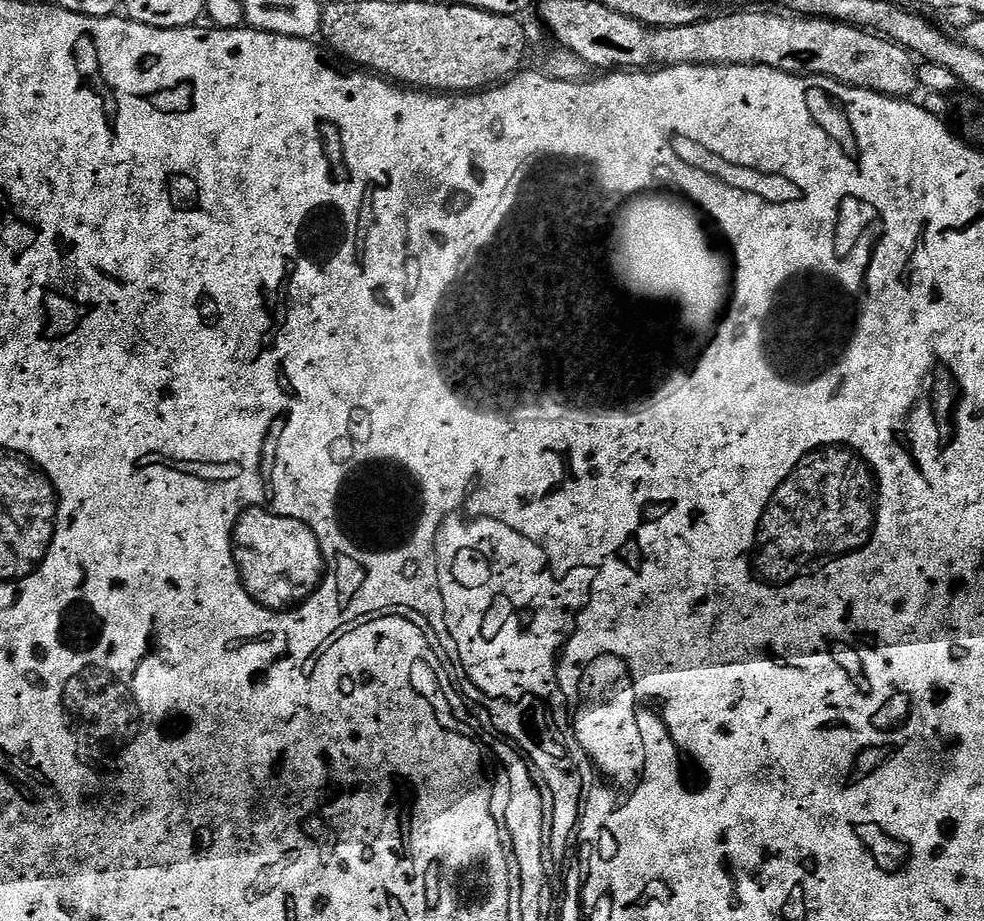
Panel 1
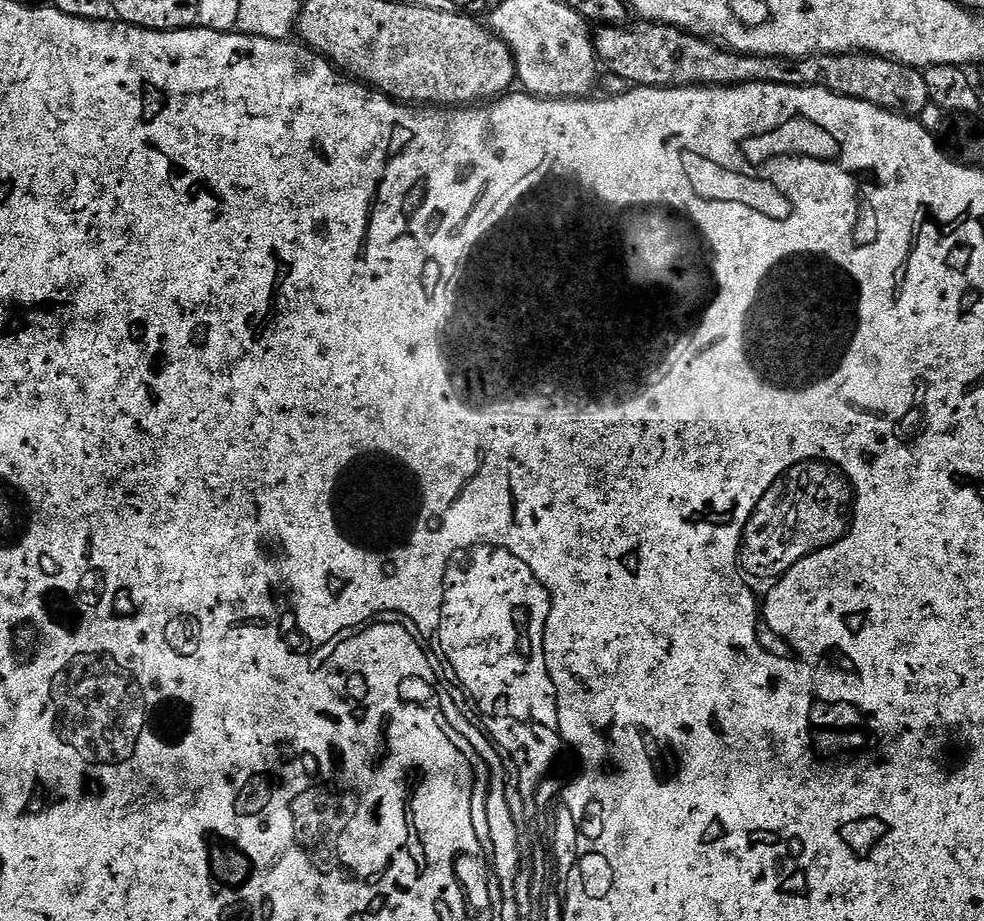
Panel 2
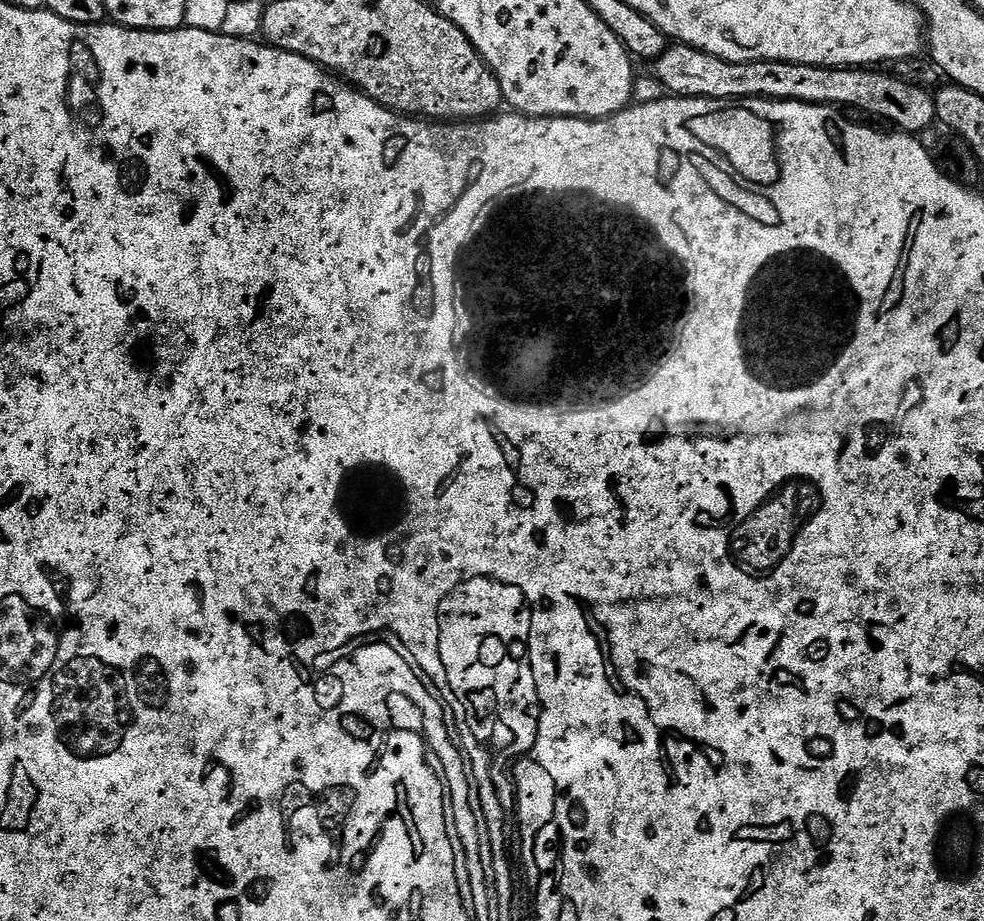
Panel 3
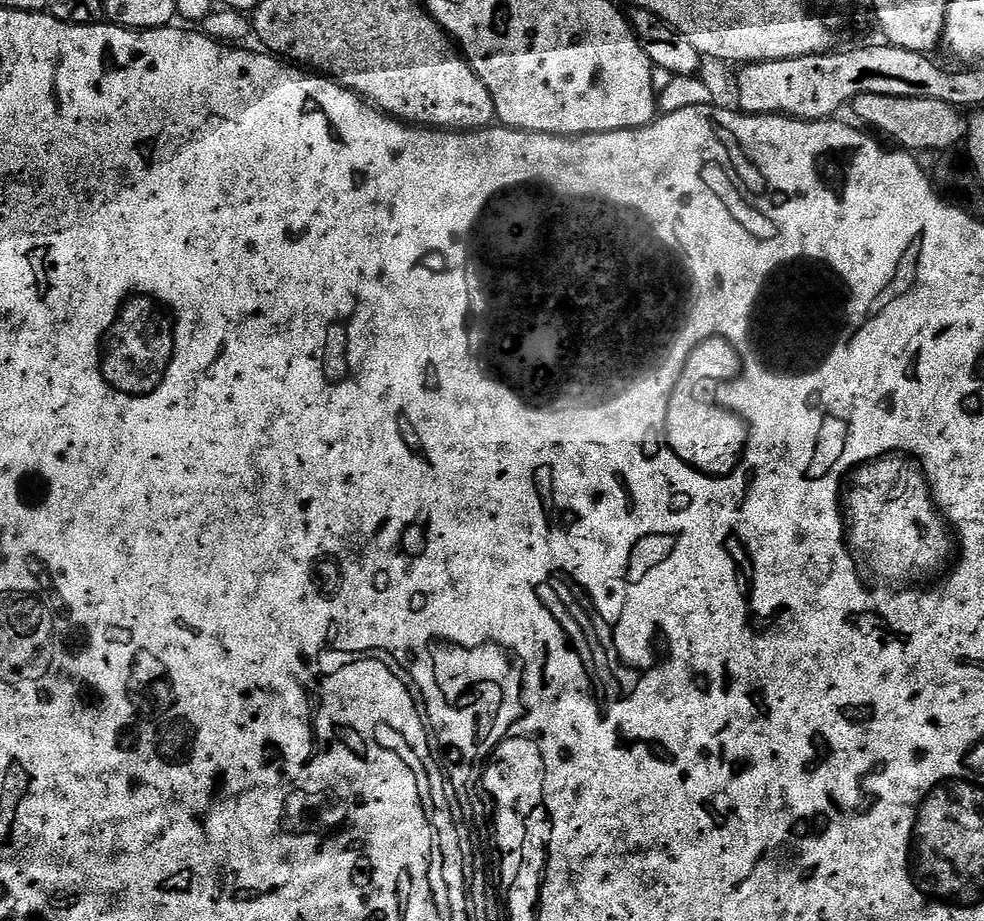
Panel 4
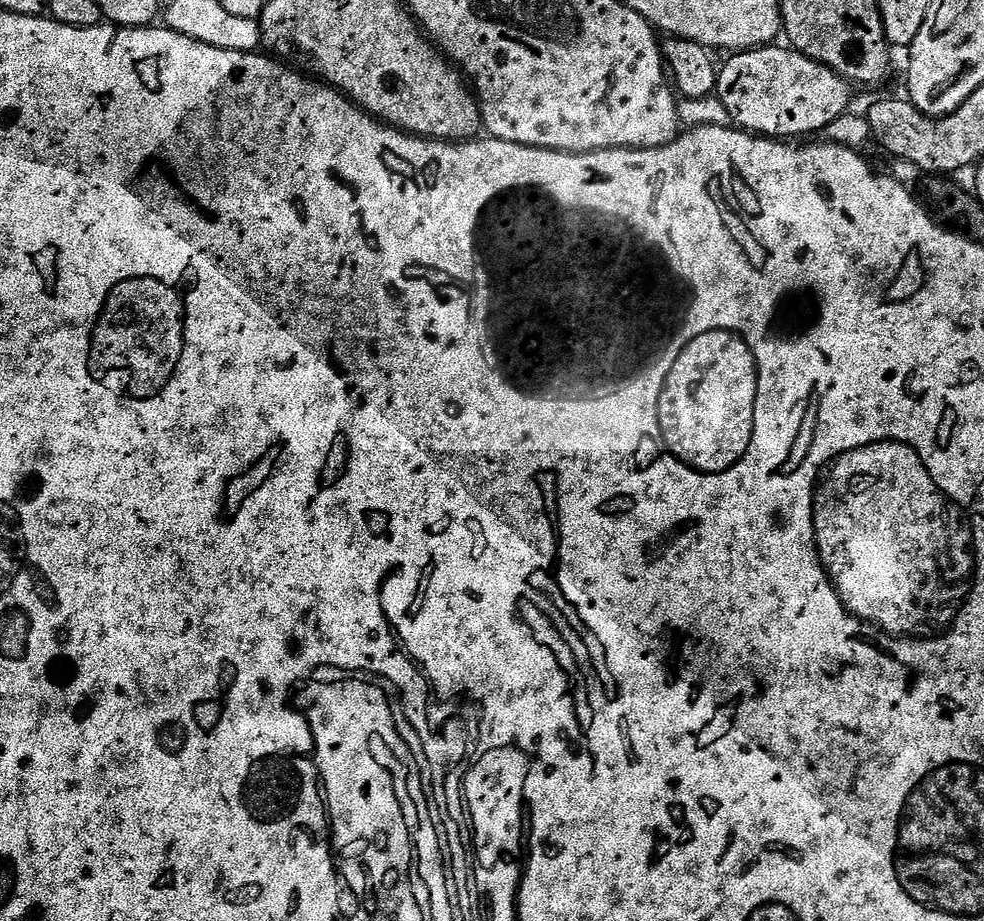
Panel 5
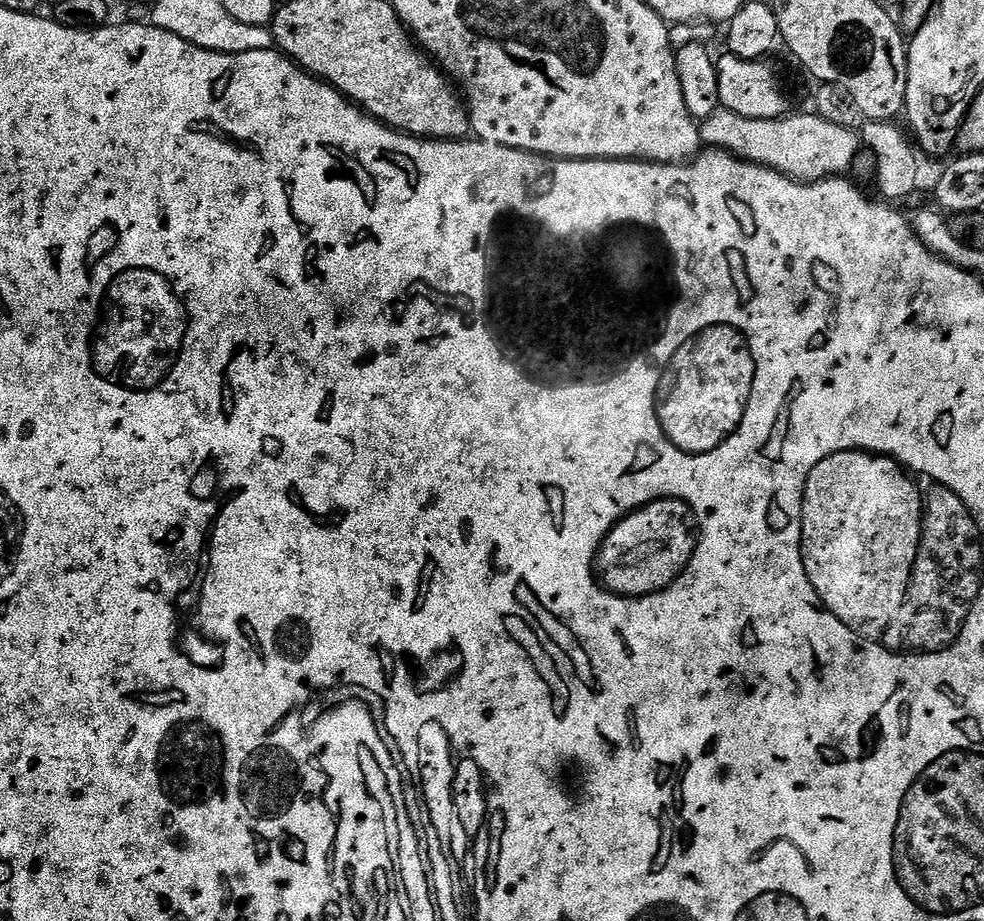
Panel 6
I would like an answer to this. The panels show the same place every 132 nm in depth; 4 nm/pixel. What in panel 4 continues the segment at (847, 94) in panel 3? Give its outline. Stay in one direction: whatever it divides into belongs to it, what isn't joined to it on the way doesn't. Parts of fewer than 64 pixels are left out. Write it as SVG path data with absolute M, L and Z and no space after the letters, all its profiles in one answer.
M862 94L850 102L851 108L853 114L861 120L861 125L869 124L864 126L869 129L877 128L881 137L889 136L890 139L897 140L901 149L913 154L947 153L944 152L947 148L954 147L959 140L961 143L966 136L965 117L946 102L934 102L930 98L894 98L886 94Z

